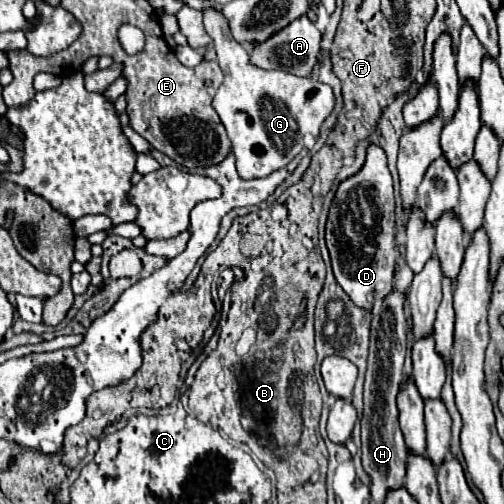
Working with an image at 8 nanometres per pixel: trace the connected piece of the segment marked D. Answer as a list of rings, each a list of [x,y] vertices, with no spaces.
[[[370,144],[364,168],[338,186],[326,222],[326,244],[336,282],[354,304],[368,310],[376,300],[390,294],[394,282],[394,262],[398,256],[394,250],[394,204],[386,154],[380,146]]]

